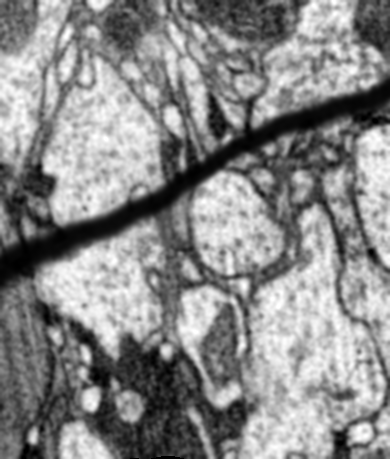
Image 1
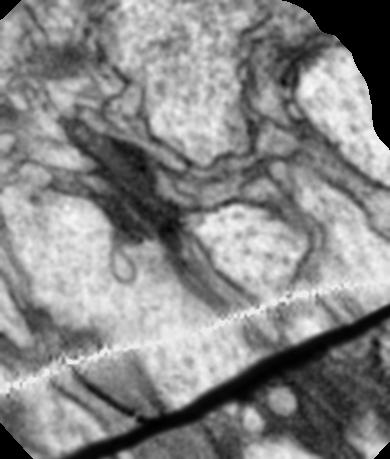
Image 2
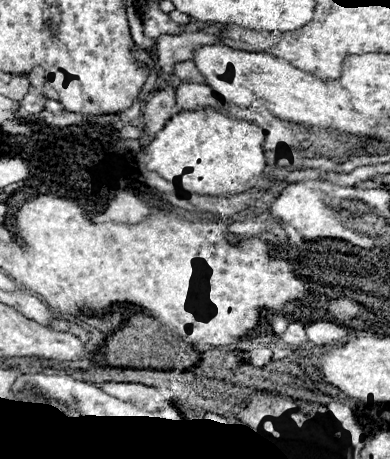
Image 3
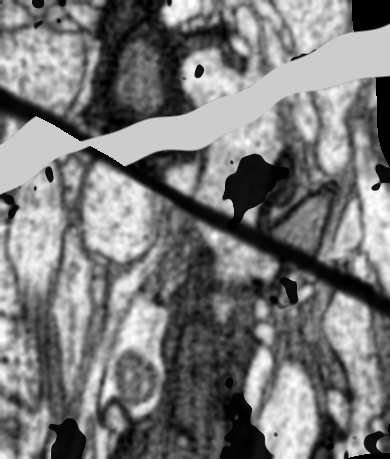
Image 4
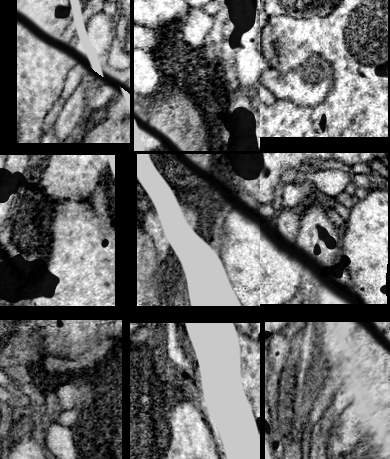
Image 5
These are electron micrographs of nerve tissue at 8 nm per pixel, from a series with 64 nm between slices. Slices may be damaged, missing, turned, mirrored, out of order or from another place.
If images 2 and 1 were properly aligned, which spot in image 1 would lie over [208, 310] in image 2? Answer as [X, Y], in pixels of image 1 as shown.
[154, 232]

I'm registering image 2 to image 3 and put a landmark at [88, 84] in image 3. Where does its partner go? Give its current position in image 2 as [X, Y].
[178, 121]

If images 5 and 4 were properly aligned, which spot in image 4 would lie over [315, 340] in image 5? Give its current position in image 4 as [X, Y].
[59, 255]

